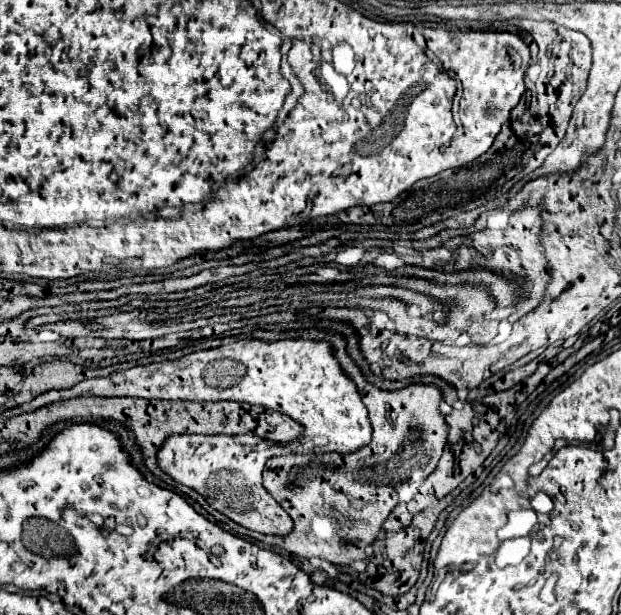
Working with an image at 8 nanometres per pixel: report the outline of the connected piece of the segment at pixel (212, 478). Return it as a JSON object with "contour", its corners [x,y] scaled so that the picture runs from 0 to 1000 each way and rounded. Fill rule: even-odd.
{"contour":[[[298,706],[298,709],[279,709],[266,725],[259,725],[256,741],[256,758],[288,787],[298,787],[320,803],[333,810],[333,816],[353,829],[356,836],[369,839],[375,849],[414,862],[420,868],[443,868],[443,872],[459,872],[472,862],[472,842],[449,823],[449,816],[424,793],[420,787],[420,767],[427,751],[443,741],[443,738],[462,738],[452,722],[433,722],[424,712],[414,709],[327,709],[327,706]]]}

